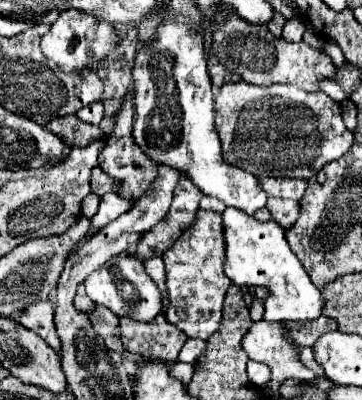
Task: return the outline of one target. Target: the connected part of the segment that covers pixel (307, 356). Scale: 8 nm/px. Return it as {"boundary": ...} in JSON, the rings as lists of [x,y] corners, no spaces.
{"boundary":[[[302,348],[302,354],[300,354],[300,358],[302,358],[302,364],[304,364],[304,366],[308,366],[310,370],[314,370],[318,376],[324,376],[324,370],[318,366],[318,362],[314,362],[312,348]]]}

